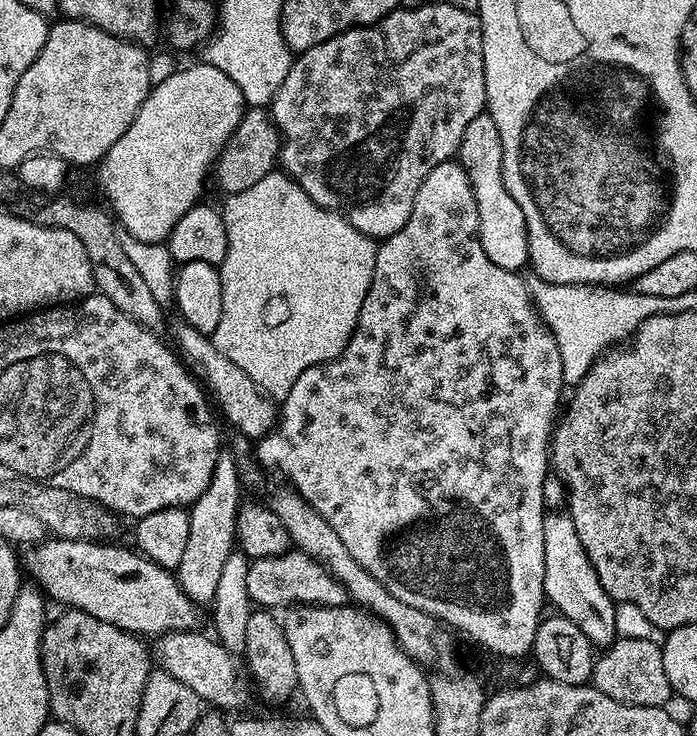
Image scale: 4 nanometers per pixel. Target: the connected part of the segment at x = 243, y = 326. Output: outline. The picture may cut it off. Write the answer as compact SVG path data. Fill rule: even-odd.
M283 171L266 174L250 190L233 192L222 204L228 253L219 265L222 322L211 334L215 346L234 366L242 366L265 396L283 402L302 370L338 358L356 329L358 314L374 278L377 241L362 234L346 217L318 206L297 180Z

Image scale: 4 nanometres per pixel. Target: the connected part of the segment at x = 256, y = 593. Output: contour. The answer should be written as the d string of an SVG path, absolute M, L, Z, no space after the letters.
M299 550L252 560L247 565L244 581L253 605L264 610L284 610L291 604L319 604L322 608L343 608L349 603L348 591L314 557Z

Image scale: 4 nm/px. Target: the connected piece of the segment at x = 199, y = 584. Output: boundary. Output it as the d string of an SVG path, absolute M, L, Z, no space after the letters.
M222 454L214 466L208 489L190 505L190 535L186 541L186 550L182 553L182 562L174 570L182 590L197 606L211 605L216 597L218 582L222 570L226 567L226 558L236 544L236 513L240 511L242 477L236 466L236 458L231 454Z

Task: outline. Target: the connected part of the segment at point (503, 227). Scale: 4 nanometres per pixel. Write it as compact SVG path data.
M487 111L480 112L478 118L466 126L458 162L466 170L474 190L474 202L478 206L478 234L482 250L486 250L486 258L490 258L494 266L519 273L520 267L528 264L526 214L522 214L522 206L514 202L510 190L506 188L502 172L502 138L498 134L498 126L494 126L494 118Z

